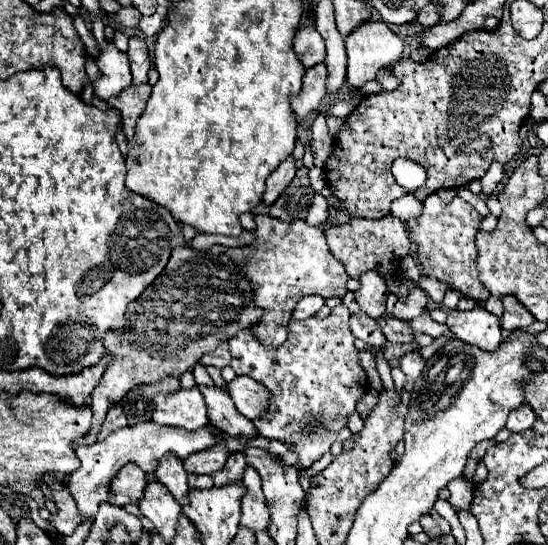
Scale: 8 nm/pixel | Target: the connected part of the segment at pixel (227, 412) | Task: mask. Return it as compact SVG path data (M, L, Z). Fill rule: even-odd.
M198 386L198 388L206 398L208 418L214 426L220 426L230 436L248 436L248 438L252 438L256 434L254 424L236 410L236 406L234 406L234 402L232 402L232 398L228 396L226 390L206 388L206 386Z

